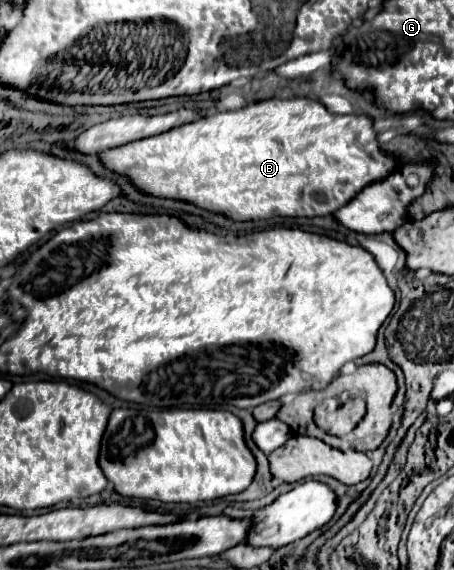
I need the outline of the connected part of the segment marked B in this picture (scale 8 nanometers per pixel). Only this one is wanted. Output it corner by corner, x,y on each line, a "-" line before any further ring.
269,98
241,110
203,116
159,136
103,150
99,152
99,160
107,170
125,176
143,194
189,202
235,222
271,216
313,218
333,214
373,180
389,176
395,168
391,158
379,150
369,116
335,116
329,114
319,100
311,98

